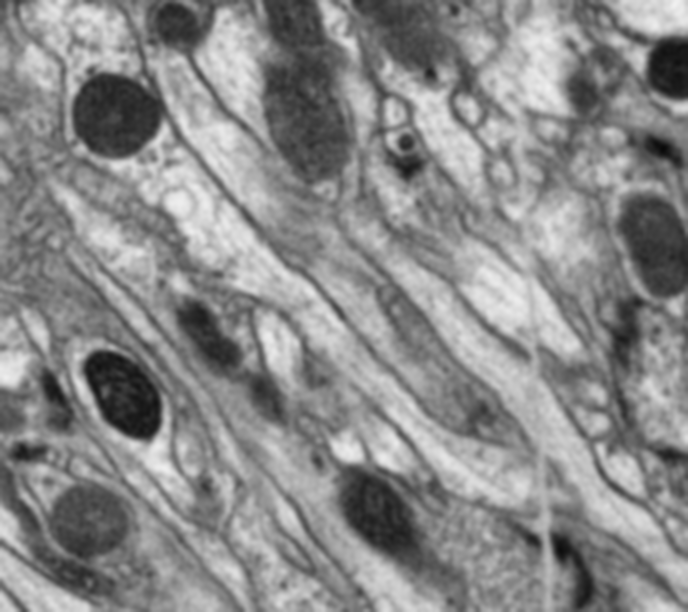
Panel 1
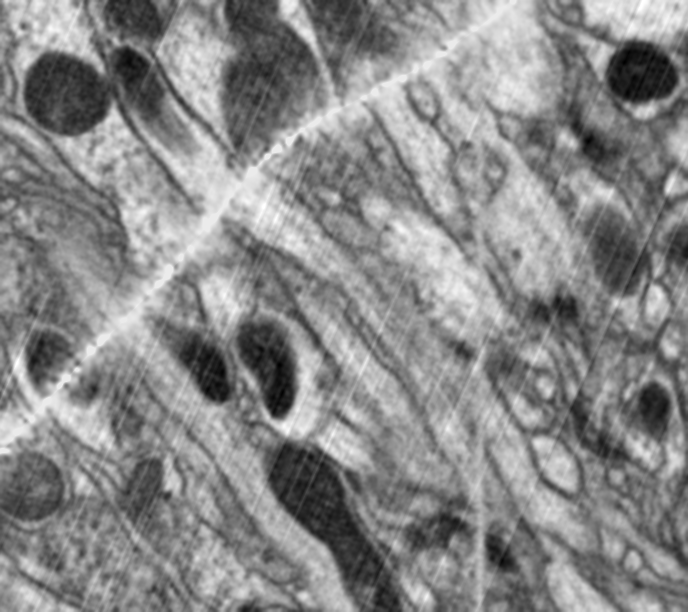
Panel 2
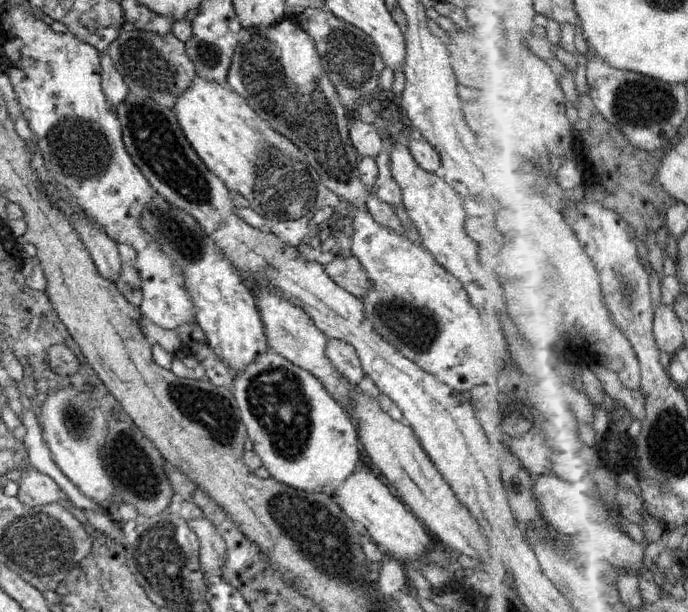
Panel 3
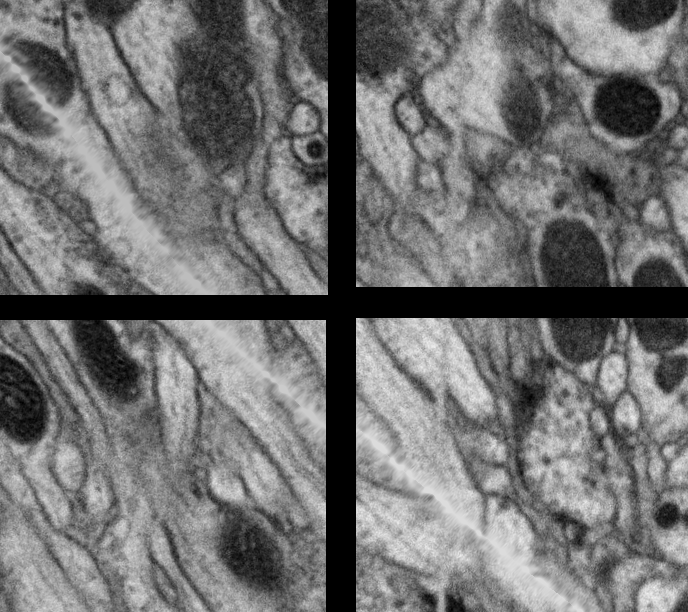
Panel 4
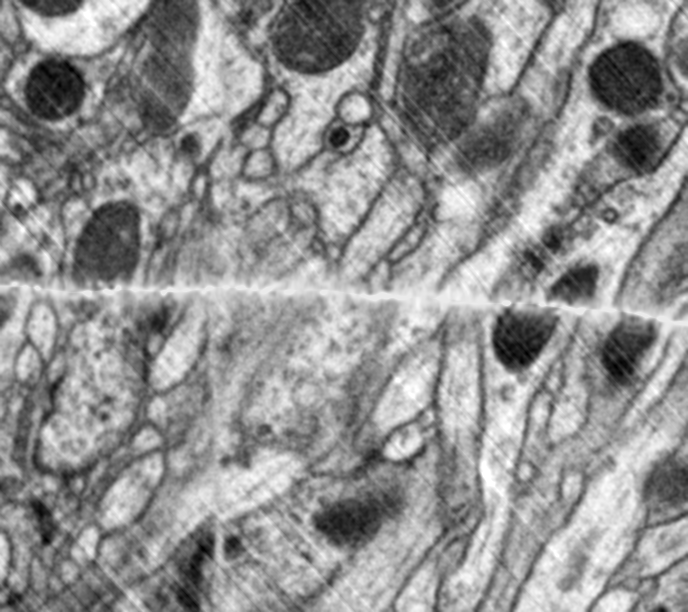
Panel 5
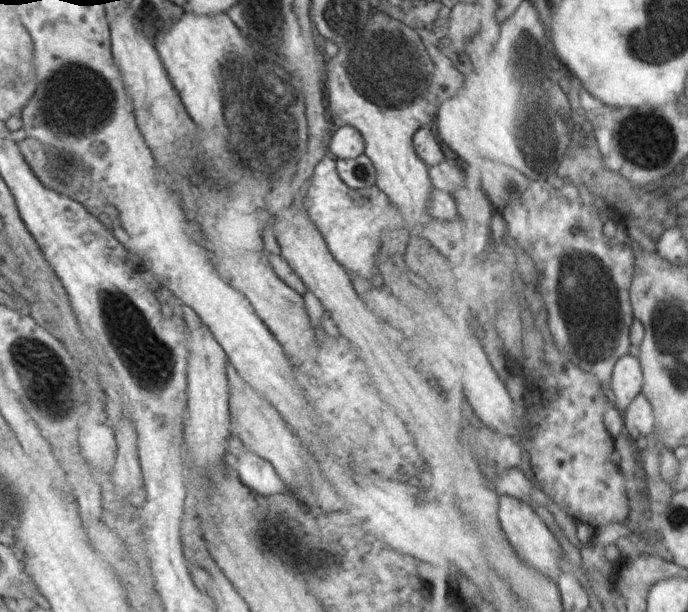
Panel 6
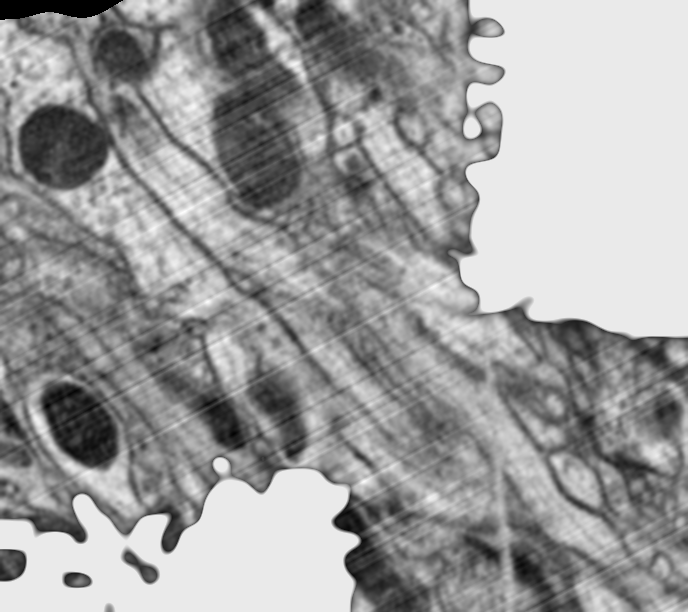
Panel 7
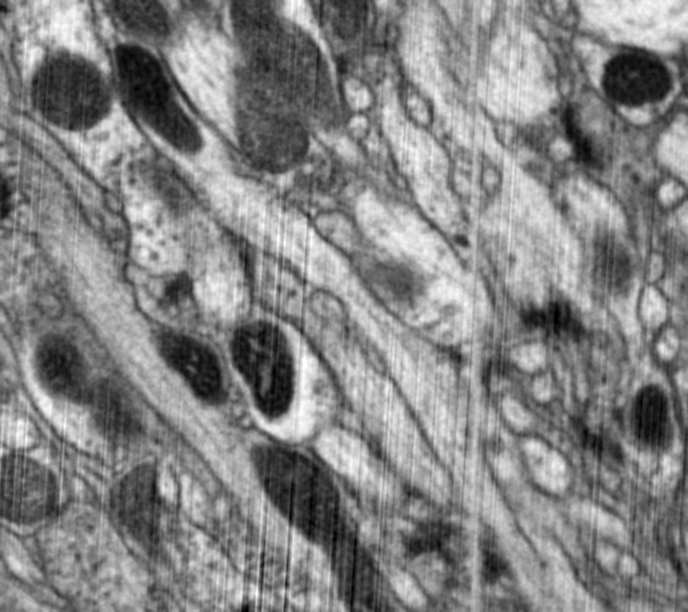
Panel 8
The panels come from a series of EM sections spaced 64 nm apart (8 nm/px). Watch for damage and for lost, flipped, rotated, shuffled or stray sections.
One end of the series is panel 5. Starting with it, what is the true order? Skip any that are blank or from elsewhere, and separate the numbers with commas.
5, 6, 4, 1, 7, 2, 8, 3

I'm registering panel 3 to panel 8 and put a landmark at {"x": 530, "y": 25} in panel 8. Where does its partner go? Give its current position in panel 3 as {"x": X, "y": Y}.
{"x": 535, "y": 52}

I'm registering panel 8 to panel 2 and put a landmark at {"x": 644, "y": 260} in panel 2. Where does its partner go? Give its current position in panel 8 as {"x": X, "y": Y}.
{"x": 639, "y": 264}

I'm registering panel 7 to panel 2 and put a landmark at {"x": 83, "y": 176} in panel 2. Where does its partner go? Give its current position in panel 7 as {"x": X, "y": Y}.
{"x": 86, "y": 228}

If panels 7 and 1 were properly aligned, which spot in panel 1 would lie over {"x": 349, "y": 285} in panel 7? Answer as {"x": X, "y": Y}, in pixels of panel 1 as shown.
{"x": 397, "y": 265}

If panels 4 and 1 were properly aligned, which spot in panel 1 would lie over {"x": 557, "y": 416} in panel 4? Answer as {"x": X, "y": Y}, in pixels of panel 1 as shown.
{"x": 652, "y": 354}

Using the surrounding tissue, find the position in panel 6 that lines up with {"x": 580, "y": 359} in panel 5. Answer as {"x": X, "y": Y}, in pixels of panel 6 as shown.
{"x": 87, "y": 383}

